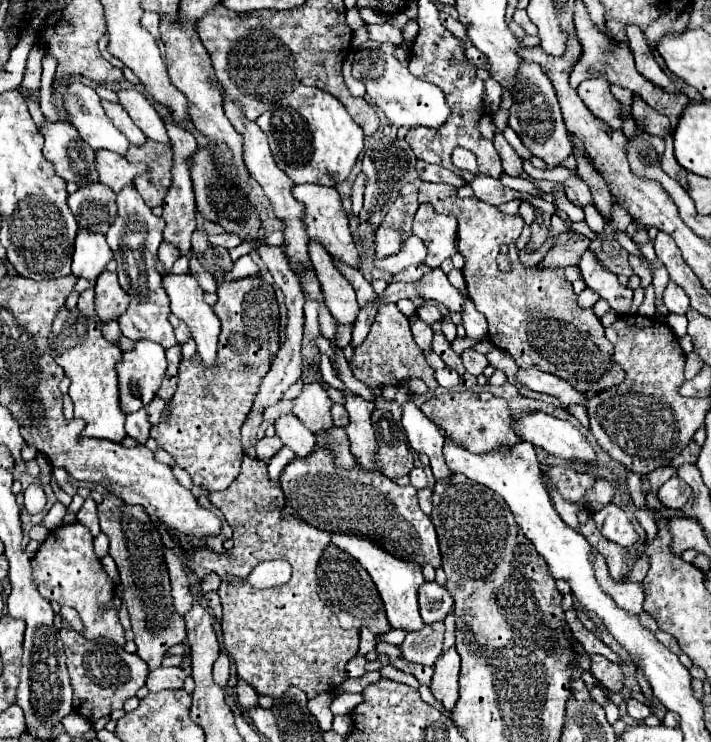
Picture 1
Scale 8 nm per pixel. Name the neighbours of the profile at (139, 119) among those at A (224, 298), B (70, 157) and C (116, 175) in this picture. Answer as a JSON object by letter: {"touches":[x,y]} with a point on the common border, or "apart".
{"A":"apart","B":"apart","C":"apart"}

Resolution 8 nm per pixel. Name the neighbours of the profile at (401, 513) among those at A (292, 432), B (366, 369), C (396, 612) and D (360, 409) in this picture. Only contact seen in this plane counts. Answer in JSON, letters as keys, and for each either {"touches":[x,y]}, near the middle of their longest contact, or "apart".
{"A":{"touches":[306,456]},"B":"apart","C":{"touches":[379,545]},"D":{"touches":[368,469]}}

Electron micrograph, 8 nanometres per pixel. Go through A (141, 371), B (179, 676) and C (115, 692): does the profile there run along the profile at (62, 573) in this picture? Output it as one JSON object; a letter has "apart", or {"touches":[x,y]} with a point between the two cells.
{"A":"apart","B":"apart","C":{"touches":[101,638]}}

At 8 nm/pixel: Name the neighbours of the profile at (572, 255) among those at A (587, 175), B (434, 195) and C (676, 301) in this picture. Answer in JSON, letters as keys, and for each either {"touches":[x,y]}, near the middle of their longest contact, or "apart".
{"A":"apart","B":{"touches":[552,267]},"C":"apart"}

